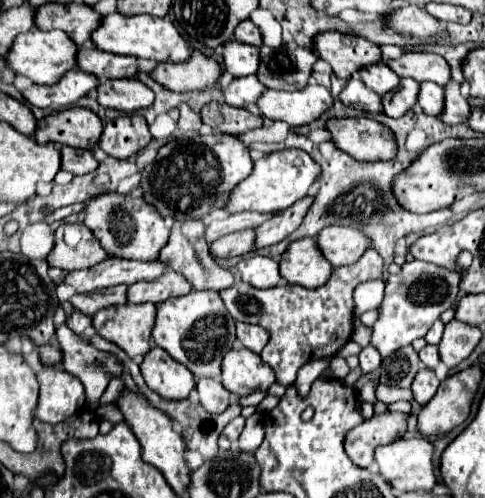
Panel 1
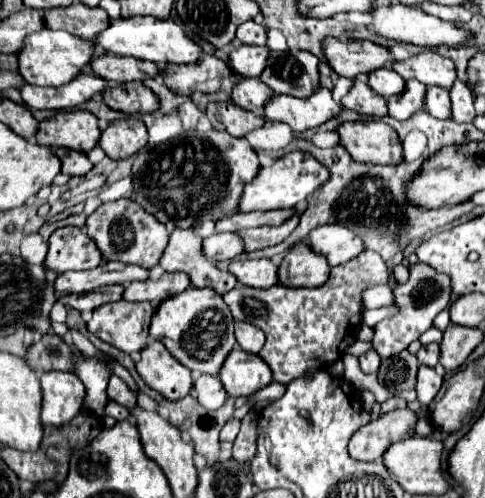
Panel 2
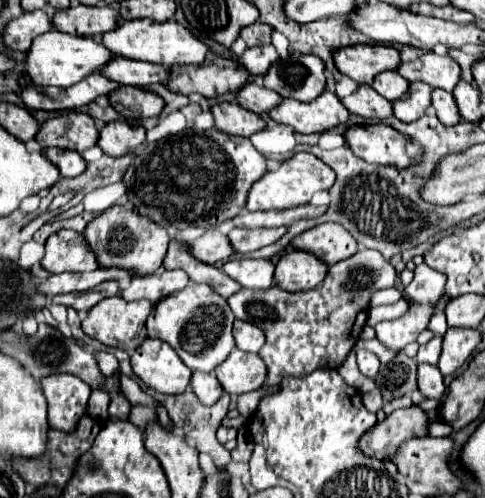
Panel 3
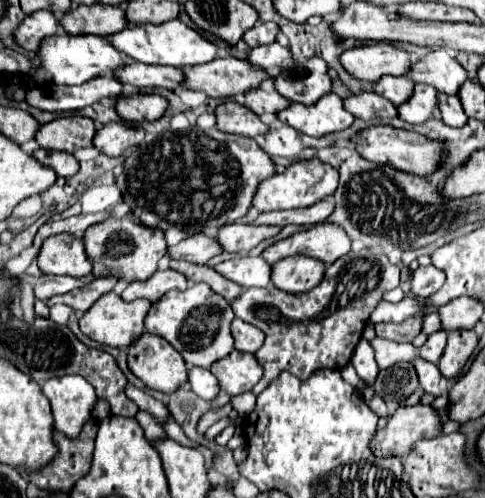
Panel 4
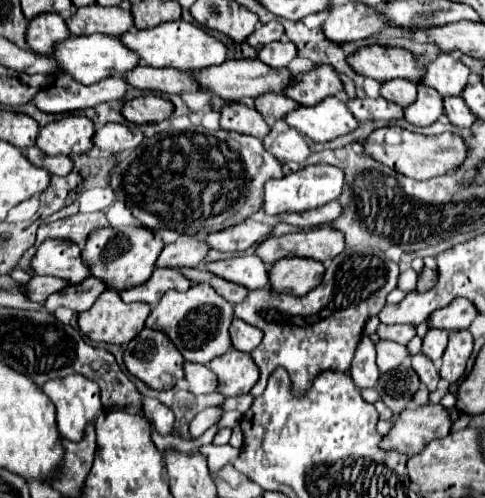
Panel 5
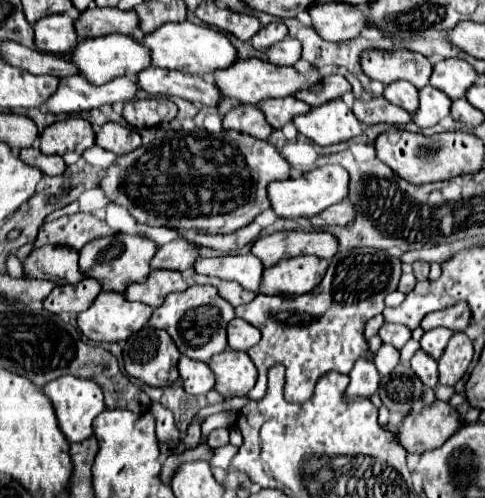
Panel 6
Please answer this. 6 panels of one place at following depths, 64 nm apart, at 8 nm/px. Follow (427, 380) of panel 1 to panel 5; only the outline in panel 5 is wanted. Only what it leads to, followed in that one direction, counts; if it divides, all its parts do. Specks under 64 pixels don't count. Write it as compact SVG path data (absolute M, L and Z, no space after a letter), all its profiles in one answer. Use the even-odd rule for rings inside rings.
M420 352L420 354L412 356L412 368L418 374L418 378L422 380L422 384L426 384L426 388L430 392L434 392L436 390L436 384L440 380L438 368L434 366L434 362L428 360L428 356L422 356L422 352Z

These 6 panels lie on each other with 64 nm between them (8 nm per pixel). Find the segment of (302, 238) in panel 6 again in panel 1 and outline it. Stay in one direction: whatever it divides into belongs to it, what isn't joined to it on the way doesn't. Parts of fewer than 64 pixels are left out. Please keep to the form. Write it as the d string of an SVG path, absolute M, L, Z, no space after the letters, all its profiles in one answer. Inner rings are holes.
M328 226L318 234L316 240L320 252L332 266L354 264L368 248L368 238L354 228Z

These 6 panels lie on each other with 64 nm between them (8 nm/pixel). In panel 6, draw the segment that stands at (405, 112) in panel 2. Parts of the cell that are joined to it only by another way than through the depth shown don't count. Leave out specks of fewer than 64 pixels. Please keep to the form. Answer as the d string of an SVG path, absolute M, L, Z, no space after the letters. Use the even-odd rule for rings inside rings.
M428 84L420 90L420 108L414 114L414 120L420 128L430 128L436 126L444 116L448 116L450 108L452 100L444 92Z

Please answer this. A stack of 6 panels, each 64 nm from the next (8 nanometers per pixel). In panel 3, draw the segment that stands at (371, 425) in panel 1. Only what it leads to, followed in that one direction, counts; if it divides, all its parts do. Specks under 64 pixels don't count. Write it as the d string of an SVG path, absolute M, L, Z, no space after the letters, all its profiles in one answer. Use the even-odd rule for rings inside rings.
M416 404L394 410L384 422L378 422L376 428L370 428L370 432L364 434L360 440L360 450L376 460L386 460L394 456L406 440L428 436L428 424L430 420L426 412Z

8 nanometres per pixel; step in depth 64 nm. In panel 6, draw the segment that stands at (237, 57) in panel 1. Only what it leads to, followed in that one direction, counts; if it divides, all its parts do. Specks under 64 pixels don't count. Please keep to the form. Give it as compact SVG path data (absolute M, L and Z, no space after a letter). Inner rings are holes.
M284 38L280 44L274 44L268 52L268 60L278 66L292 66L302 56L302 44L296 38Z

